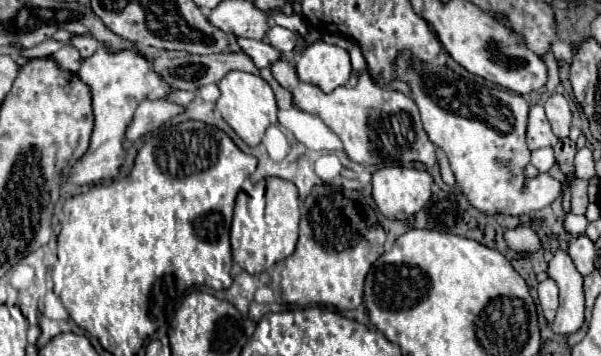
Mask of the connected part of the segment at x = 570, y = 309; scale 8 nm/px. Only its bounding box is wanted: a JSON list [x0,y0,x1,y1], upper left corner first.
[547,248,585,334]

